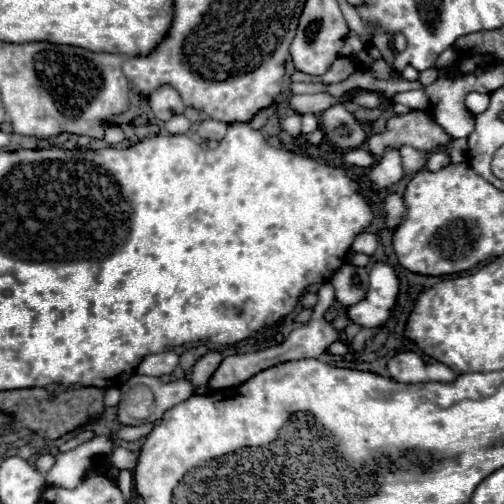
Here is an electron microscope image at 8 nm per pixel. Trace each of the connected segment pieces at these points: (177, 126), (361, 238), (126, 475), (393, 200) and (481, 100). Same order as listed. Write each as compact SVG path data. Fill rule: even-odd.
M174 116L172 120L168 120L164 124L164 130L168 134L184 134L184 132L188 132L188 128L190 128L190 122L186 120L186 116Z
M362 232L354 238L354 244L352 244L352 250L354 252L364 252L364 254L372 254L376 250L378 242L376 242L376 236L370 234L370 232Z
M120 470L118 486L120 486L120 490L124 492L124 496L130 498L130 494L132 494L132 472L130 472L130 470Z
M388 194L384 208L386 208L386 224L392 226L392 228L394 228L396 224L400 224L400 220L402 220L402 216L404 216L402 198L400 198L398 194Z
M470 92L466 96L466 108L472 114L482 114L490 104L490 96L488 94L478 94L478 92Z

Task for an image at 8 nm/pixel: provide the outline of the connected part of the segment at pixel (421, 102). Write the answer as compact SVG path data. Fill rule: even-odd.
M410 90L410 92L396 94L394 102L400 102L412 110L428 110L428 106L430 106L430 100L424 90Z

